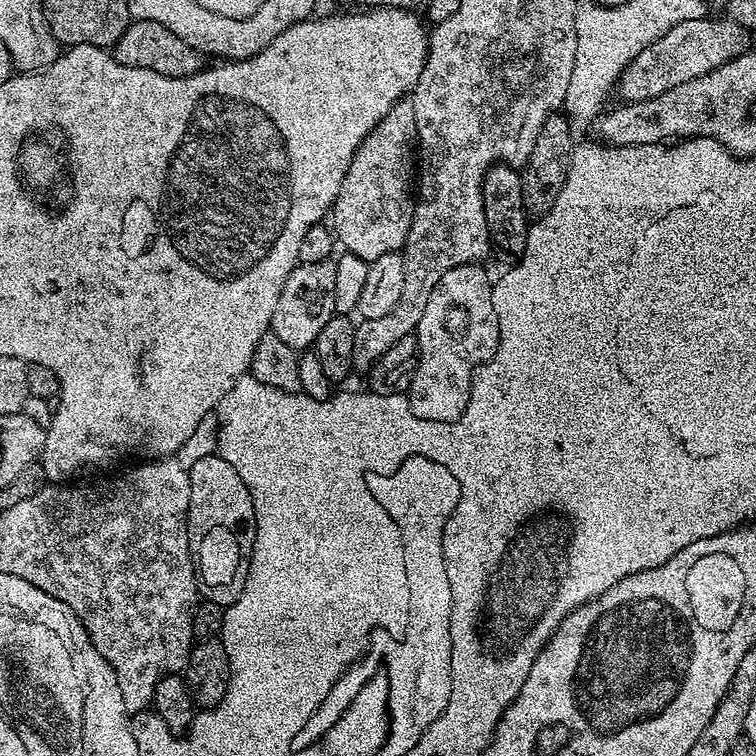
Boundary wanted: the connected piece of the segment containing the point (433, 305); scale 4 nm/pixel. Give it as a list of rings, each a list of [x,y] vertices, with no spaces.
[[[479,263],[459,264],[446,270],[446,274],[438,278],[438,286],[434,286],[434,290],[428,295],[426,310],[416,327],[414,333],[418,349],[416,373],[406,395],[408,405],[414,410],[414,414],[423,420],[450,422],[458,419],[470,402],[474,377],[480,365],[486,364],[498,350],[500,331],[498,330],[498,314],[494,312],[492,305],[493,281],[487,280],[483,270],[476,264]]]

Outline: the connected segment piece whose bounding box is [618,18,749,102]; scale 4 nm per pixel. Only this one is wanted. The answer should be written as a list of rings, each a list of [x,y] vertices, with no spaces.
[[[705,18],[702,20],[687,20],[680,22],[672,27],[668,32],[664,32],[659,39],[655,40],[650,46],[638,54],[635,59],[628,64],[628,68],[620,76],[618,85],[618,96],[624,102],[639,102],[649,100],[658,94],[666,94],[666,90],[674,90],[674,86],[682,86],[682,82],[690,82],[694,78],[702,78],[702,74],[710,74],[718,66],[738,58],[749,47],[749,33],[740,24],[733,23],[732,20],[721,18],[712,20]]]

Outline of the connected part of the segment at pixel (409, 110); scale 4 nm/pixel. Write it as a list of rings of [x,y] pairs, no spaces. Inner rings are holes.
[[[405,98],[398,100],[368,131],[352,156],[348,172],[330,209],[330,220],[339,247],[345,253],[369,262],[403,249],[412,225],[413,172],[417,164],[418,126],[412,101]]]

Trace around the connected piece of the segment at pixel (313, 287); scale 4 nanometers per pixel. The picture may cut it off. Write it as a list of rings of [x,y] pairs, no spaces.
[[[335,259],[309,264],[297,263],[296,269],[286,278],[282,294],[278,294],[278,306],[274,306],[271,335],[282,338],[286,346],[297,350],[308,350],[333,316],[335,310],[335,278],[337,261]]]

